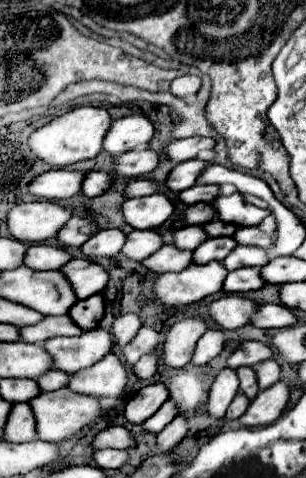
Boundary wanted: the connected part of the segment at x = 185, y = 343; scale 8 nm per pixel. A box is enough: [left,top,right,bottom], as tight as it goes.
[162,318,206,368]

